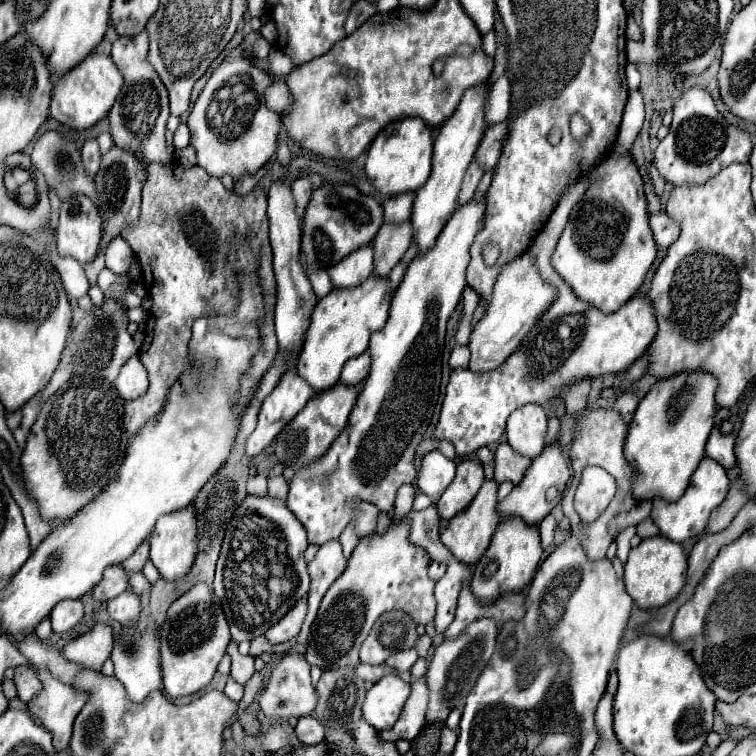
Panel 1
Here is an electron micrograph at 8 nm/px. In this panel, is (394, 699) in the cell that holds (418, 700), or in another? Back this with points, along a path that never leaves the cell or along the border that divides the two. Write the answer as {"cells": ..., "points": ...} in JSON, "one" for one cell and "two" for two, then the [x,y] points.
{"cells":"two","points":[[377,732],[384,732],[385,730],[391,729],[396,724],[396,721],[400,718],[402,709],[404,708],[406,701]]}

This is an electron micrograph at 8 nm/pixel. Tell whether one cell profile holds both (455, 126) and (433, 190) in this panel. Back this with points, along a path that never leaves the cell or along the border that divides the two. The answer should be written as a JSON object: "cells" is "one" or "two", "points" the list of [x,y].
{"cells":"one","points":[[449,165],[432,188]]}

